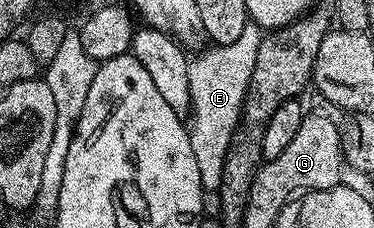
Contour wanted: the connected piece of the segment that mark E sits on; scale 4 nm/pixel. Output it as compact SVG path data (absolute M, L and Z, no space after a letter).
M249 23L243 29L242 36L234 39L234 43L212 45L196 55L201 57L193 56L189 60L188 75L192 107L186 128L190 147L194 151L194 159L198 163L198 175L202 175L205 190L219 190L222 183L226 155L236 137L236 130L242 124L246 91L250 83L250 75L254 71L254 59L258 59L258 47L264 36L259 25Z

